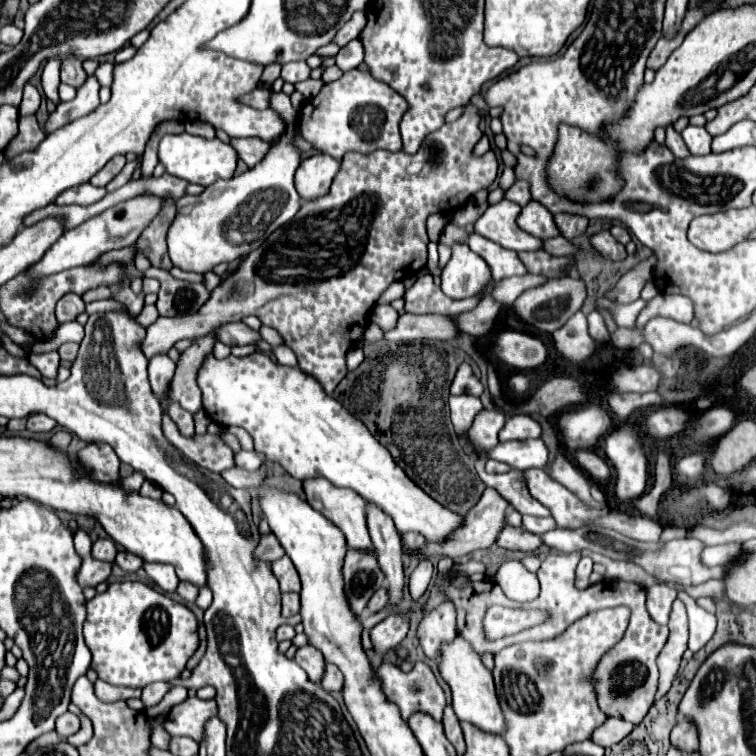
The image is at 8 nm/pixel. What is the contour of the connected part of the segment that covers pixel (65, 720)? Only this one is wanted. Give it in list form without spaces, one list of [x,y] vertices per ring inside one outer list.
[[[66,712],[56,720],[56,730],[62,736],[72,736],[72,734],[76,734],[80,730],[80,718],[76,714],[72,714],[72,712]]]

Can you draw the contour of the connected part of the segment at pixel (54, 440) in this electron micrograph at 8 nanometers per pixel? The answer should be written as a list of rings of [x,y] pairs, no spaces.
[[[60,430],[60,432],[56,432],[56,434],[50,438],[50,442],[48,442],[48,444],[50,444],[52,448],[66,450],[66,448],[68,448],[68,444],[70,444],[70,438],[72,438],[72,436],[70,436],[66,430]]]

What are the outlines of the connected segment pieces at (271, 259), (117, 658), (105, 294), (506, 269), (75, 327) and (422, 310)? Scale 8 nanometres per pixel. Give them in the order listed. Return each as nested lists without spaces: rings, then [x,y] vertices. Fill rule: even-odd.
[[[468,104],[462,118],[446,122],[438,130],[430,132],[414,156],[404,150],[374,150],[370,154],[348,152],[342,158],[342,168],[332,182],[330,192],[316,200],[306,200],[296,218],[270,234],[260,248],[252,250],[240,268],[220,282],[196,314],[158,318],[148,326],[146,338],[140,344],[146,358],[152,358],[156,352],[168,352],[182,338],[200,338],[222,324],[238,322],[252,314],[260,318],[262,324],[276,328],[298,356],[300,370],[314,376],[320,386],[332,394],[336,384],[348,372],[344,356],[364,336],[378,298],[394,280],[404,280],[410,276],[410,266],[414,260],[416,272],[426,266],[426,218],[434,212],[454,212],[456,206],[464,206],[474,192],[488,188],[496,180],[498,160],[494,152],[490,150],[482,158],[472,156],[472,148],[482,136],[478,124],[478,110]]]
[[[114,582],[104,594],[86,602],[84,638],[92,652],[90,668],[114,686],[144,688],[158,680],[174,680],[198,646],[196,616],[180,602],[142,582]]]
[[[100,286],[100,288],[92,288],[88,290],[84,296],[84,302],[90,302],[90,300],[104,300],[104,298],[110,298],[110,288],[108,286]]]
[[[472,234],[468,238],[468,246],[486,260],[486,264],[492,270],[492,278],[494,280],[502,280],[502,278],[510,278],[510,276],[524,276],[528,274],[528,270],[524,268],[522,260],[518,258],[518,254],[514,250],[506,250],[502,246],[498,246],[496,242],[480,236],[480,234]]]
[[[72,320],[72,322],[62,324],[62,326],[56,330],[54,338],[50,338],[48,342],[38,342],[38,344],[32,348],[32,352],[58,350],[60,344],[64,344],[64,342],[82,342],[82,338],[84,338],[84,326],[82,326],[80,322],[76,322],[76,320]]]
[[[420,276],[412,288],[404,294],[404,310],[410,314],[444,314],[454,316],[460,312],[472,310],[474,304],[470,298],[464,300],[452,300],[448,298],[434,282],[432,276]]]

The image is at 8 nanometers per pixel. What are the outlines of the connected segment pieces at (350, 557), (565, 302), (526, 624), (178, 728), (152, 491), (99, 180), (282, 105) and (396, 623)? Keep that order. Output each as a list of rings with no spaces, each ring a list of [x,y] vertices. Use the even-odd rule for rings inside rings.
[[[348,550],[342,566],[342,576],[344,576],[344,594],[348,596],[350,610],[356,616],[360,616],[372,594],[384,584],[384,574],[376,564],[374,550],[372,556]]]
[[[568,278],[568,280],[548,280],[542,286],[536,288],[528,288],[526,292],[522,292],[516,302],[514,302],[514,312],[528,322],[530,326],[534,326],[538,332],[554,332],[560,326],[566,324],[566,320],[580,310],[582,302],[586,298],[586,288],[584,282],[580,278]]]
[[[492,606],[488,608],[482,626],[488,640],[498,640],[528,630],[532,626],[538,626],[544,620],[548,620],[548,612],[544,610],[518,610],[518,608]]]
[[[190,696],[170,710],[164,726],[172,736],[202,738],[206,722],[212,716],[218,716],[216,700],[200,700],[198,696]]]
[[[146,480],[140,488],[140,496],[148,496],[148,498],[154,498],[154,500],[160,500],[162,498],[162,490],[158,484],[152,484],[152,480]]]
[[[116,156],[116,160],[110,160],[110,162],[90,180],[90,184],[92,184],[92,186],[105,187],[106,184],[124,168],[124,164],[126,164],[126,158],[124,158],[124,156]]]
[[[272,91],[272,100],[270,100],[270,108],[274,108],[286,122],[290,122],[296,116],[296,110],[292,108],[290,96],[283,92],[274,93]]]
[[[390,614],[370,630],[374,652],[384,656],[386,652],[394,650],[404,640],[406,632],[408,632],[408,620],[396,620],[396,616]]]

